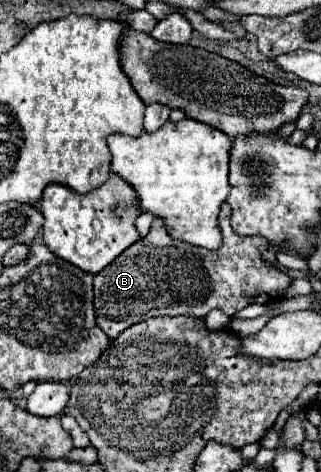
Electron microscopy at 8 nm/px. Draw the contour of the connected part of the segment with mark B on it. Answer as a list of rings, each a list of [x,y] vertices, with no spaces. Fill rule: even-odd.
[[[228,203],[220,207],[218,219],[222,245],[216,251],[170,239],[164,219],[154,219],[150,233],[144,239],[136,241],[94,275],[96,323],[108,339],[116,339],[130,325],[156,315],[182,313],[206,317],[212,309],[220,309],[232,317],[250,303],[264,305],[286,295],[292,279],[260,257],[260,249],[266,249],[266,239],[236,235],[230,227]]]

